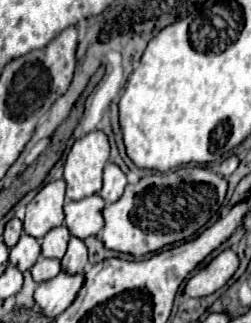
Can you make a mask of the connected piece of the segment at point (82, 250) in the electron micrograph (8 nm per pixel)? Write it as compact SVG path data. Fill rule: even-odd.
M70 237L70 243L68 243L68 251L62 259L62 269L68 271L70 275L74 273L82 273L88 265L88 247L84 245L82 239L76 239L76 237Z

